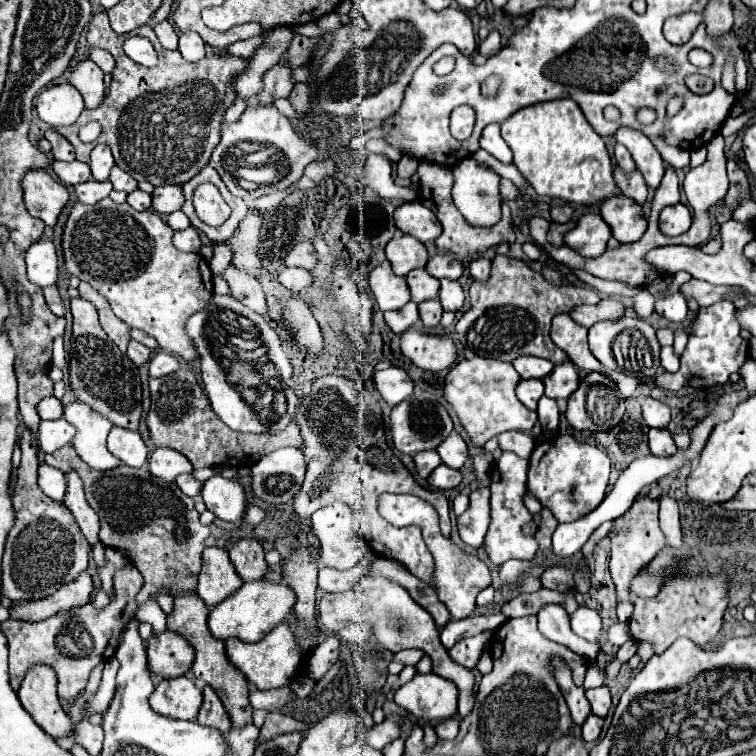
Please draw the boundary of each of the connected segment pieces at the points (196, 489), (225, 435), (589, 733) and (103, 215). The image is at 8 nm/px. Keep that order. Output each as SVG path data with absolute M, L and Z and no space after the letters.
M179 474L179 476L175 478L175 484L181 488L183 494L187 494L187 496L191 496L191 498L197 498L199 492L201 492L201 482L195 480L195 478L189 476L189 474Z
M179 368L177 372L163 378L151 378L149 390L151 390L151 408L147 414L147 428L151 440L155 442L155 446L167 446L181 452L193 464L195 470L205 466L241 468L251 462L255 464L265 454L283 446L303 448L303 438L299 434L295 418L279 434L241 434L225 426L217 418L217 414L211 412L209 400L205 398L203 388L199 386L191 368Z
M595 714L587 716L587 720L583 724L583 740L585 742L595 742L601 734L601 728L603 728L603 720L599 716L595 716Z
M105 198L95 206L73 204L61 246L67 272L103 294L119 320L151 334L161 350L197 360L197 352L185 338L185 318L209 302L213 274L201 254L177 250L171 238L173 230L157 212L137 212L127 202L115 204Z

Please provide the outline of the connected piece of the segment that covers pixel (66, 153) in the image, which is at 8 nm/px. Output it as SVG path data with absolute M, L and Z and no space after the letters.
M47 130L45 138L51 142L51 156L55 160L63 160L63 162L73 162L75 160L75 152L73 146L55 130Z

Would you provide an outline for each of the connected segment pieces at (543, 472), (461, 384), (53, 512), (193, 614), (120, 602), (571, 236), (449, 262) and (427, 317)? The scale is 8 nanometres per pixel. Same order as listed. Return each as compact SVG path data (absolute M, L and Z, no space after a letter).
M555 436L539 442L529 458L527 494L537 498L551 514L563 522L575 522L595 510L607 490L609 456L597 446L577 442L573 436Z
M481 356L465 358L457 362L449 374L445 376L443 396L453 406L453 410L459 416L461 426L469 434L473 446L483 446L487 440L499 436L507 430L519 430L527 432L537 422L537 412L525 408L517 396L515 388L519 384L521 376L515 372L513 364L501 362L501 360L489 360Z
M23 428L17 444L21 448L21 466L17 468L17 480L11 498L15 508L15 526L9 530L5 542L1 594L9 600L45 598L63 584L63 574L71 582L81 570L87 570L89 544L63 502L51 500L37 486L35 434Z
M185 594L181 598L175 598L175 608L173 614L167 618L167 630L177 632L179 636L183 636L195 650L195 662L191 666L191 672L195 674L195 678L207 682L219 696L219 700L223 702L229 718L231 718L231 726L233 728L243 728L247 724L253 724L253 708L249 704L249 686L247 680L241 672L237 672L231 662L227 662L227 654L225 654L225 644L217 638L213 638L209 634L207 628L207 606L201 602L199 596L195 594Z
M125 566L123 570L119 570L117 574L114 574L113 585L113 598L111 598L109 606L105 606L101 610L97 610L91 602L87 602L85 606L79 606L79 608L61 610L55 616L51 616L47 620L41 620L41 622L23 622L23 620L11 620L11 618L5 620L5 622L1 622L1 632L5 634L7 646L9 646L9 684L11 684L11 688L15 692L19 690L19 684L25 678L27 670L31 666L35 666L35 664L45 664L45 666L49 666L49 668L55 670L59 698L73 700L77 694L81 694L85 690L91 670L99 662L106 662L114 656L118 646L119 635L123 630L123 626L125 626L123 614L128 613L127 620L129 621L135 617L135 612L139 608L139 604L135 602L135 596L137 596L137 592L143 586L143 578L141 578L141 574L139 574L139 570L135 566Z
M585 214L579 218L573 232L565 234L565 244L583 258L597 258L605 252L611 228L599 214Z
M437 254L437 256L433 256L433 258L427 262L425 270L427 270L433 278L437 278L437 280L441 280L441 278L457 280L457 278L463 274L463 264L457 262L451 254Z
M429 300L429 302L421 302L419 304L421 322L427 328L435 328L439 324L439 320L441 320L441 314L443 314L443 308L441 308L439 300Z

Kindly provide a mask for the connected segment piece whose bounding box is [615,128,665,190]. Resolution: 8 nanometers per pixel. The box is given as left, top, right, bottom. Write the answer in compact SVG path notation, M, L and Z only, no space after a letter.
M621 128L621 132L617 132L615 138L619 144L629 148L647 186L657 190L659 182L663 178L663 172L665 172L665 164L663 164L661 156L657 154L655 146L651 144L651 140L645 138L645 134L641 134L637 130L625 130L625 128Z

